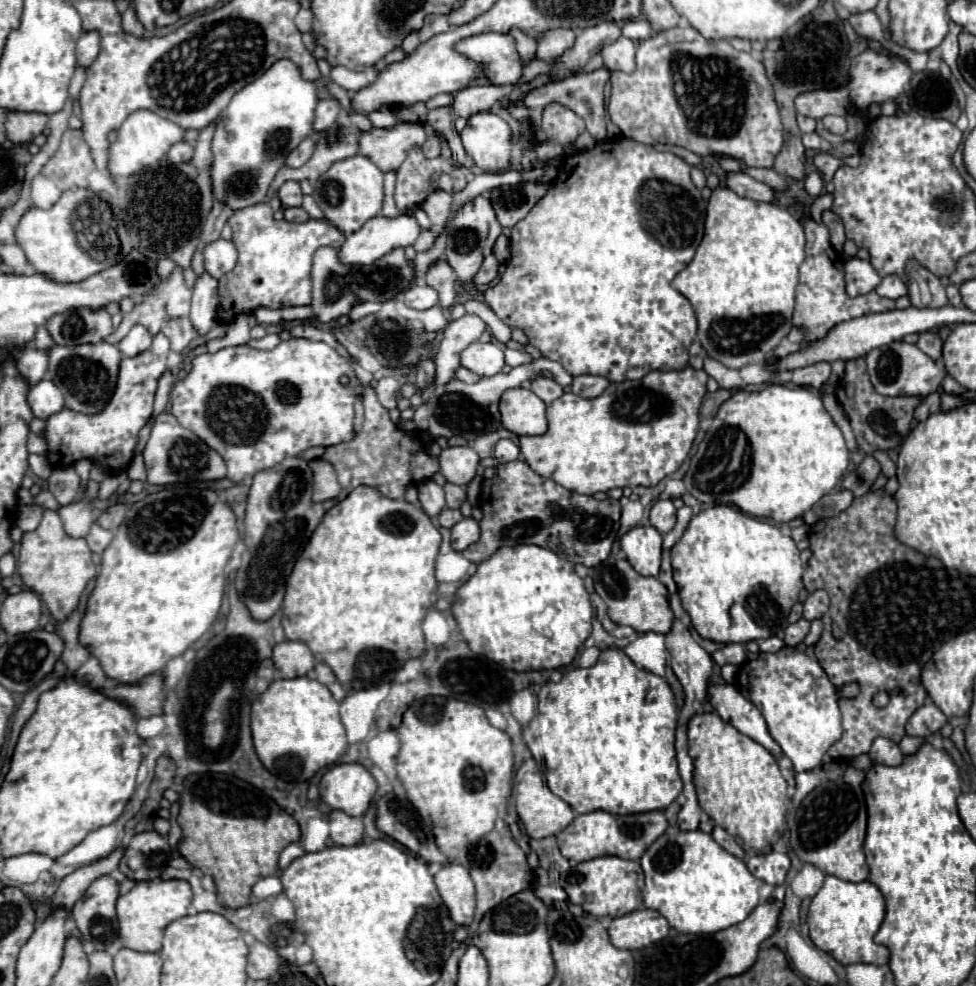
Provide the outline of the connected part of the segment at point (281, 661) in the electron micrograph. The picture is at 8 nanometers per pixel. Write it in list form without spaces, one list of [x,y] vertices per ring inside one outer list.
[[[283,641],[273,649],[273,663],[283,679],[307,675],[315,667],[315,657],[301,641]]]

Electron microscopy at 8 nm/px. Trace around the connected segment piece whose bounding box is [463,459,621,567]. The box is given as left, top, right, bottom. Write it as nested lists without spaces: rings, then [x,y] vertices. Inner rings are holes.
[[[523,459],[501,463],[495,467],[495,475],[483,481],[481,503],[483,519],[479,521],[479,541],[463,551],[463,557],[481,563],[493,555],[499,547],[531,543],[547,547],[569,559],[581,559],[583,565],[595,567],[611,553],[611,545],[619,531],[621,505],[617,499],[597,501],[589,495],[573,493],[551,479],[539,477]]]

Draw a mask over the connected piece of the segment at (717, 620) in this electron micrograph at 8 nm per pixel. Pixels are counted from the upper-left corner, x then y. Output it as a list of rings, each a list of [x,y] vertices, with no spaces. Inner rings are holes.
[[[715,505],[697,513],[683,537],[671,549],[673,561],[673,579],[679,589],[683,609],[689,613],[695,631],[703,639],[715,643],[747,643],[757,639],[767,639],[779,635],[787,627],[787,617],[803,589],[803,563],[800,553],[809,547],[809,527],[797,519],[793,527],[780,526],[771,519],[755,518],[729,505]],[[737,603],[737,611],[729,611]]]

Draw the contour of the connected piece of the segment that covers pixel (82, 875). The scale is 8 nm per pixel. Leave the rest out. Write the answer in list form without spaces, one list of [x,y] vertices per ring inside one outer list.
[[[117,847],[109,857],[99,859],[99,861],[95,861],[95,863],[91,863],[91,865],[79,867],[79,869],[75,869],[71,875],[67,875],[67,877],[61,881],[61,885],[59,885],[59,889],[57,889],[55,897],[53,897],[51,911],[57,909],[57,905],[65,905],[65,909],[71,909],[71,907],[85,895],[87,887],[89,887],[97,877],[109,875],[109,873],[113,873],[113,871],[117,869],[117,865],[119,865],[119,861],[121,861],[121,857],[123,857],[123,851],[125,851],[123,847]]]

